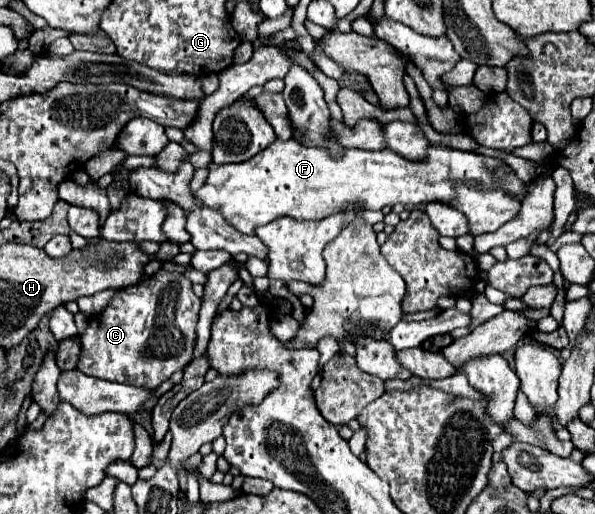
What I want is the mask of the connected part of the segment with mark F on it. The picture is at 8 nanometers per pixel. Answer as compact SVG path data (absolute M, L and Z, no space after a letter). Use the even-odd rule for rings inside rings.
M276 138L268 148L256 154L252 160L210 168L208 180L196 192L196 198L200 198L208 208L218 210L226 218L226 222L234 226L238 232L254 234L258 226L264 226L282 216L290 216L294 220L318 220L342 208L350 208L350 204L354 202L362 202L368 210L382 210L384 206L394 206L394 204L418 206L432 200L450 200L454 196L456 182L464 182L464 184L472 184L472 186L480 186L482 190L488 190L492 186L488 168L496 168L496 166L506 166L506 164L494 158L480 156L480 154L462 152L454 148L442 148L442 146L430 146L428 158L424 162L410 162L402 158L400 154L392 152L390 148L376 150L376 152L348 148L340 160L334 160L328 156L326 150L306 148L294 140L284 142Z

